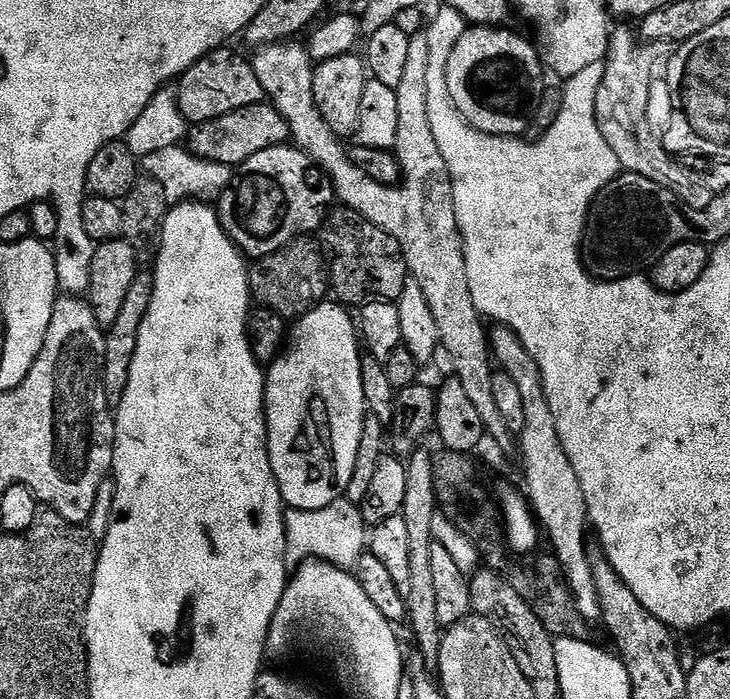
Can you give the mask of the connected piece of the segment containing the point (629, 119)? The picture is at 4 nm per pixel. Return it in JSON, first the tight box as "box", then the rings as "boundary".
{"box":[596,28,714,210],"boundary":[[[628,28],[611,29],[608,37],[608,54],[604,57],[604,73],[602,74],[602,86],[598,86],[596,95],[596,121],[598,130],[606,142],[610,142],[610,150],[618,158],[621,169],[632,174],[646,174],[651,180],[658,181],[666,190],[670,190],[676,195],[676,199],[688,208],[706,210],[710,206],[714,193],[710,186],[706,186],[706,178],[696,171],[695,167],[683,168],[679,164],[677,157],[664,149],[663,143],[652,133],[652,128],[648,125],[648,103],[652,100],[652,71],[656,68],[656,63],[660,60],[661,49],[651,42],[638,42],[635,31]]]}

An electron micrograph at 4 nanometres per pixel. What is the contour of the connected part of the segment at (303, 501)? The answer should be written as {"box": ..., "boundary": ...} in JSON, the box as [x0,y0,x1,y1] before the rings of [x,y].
{"box":[264,302,366,511],"boundary":[[[325,302],[319,308],[311,308],[305,316],[295,321],[290,328],[290,343],[281,351],[280,355],[267,365],[264,378],[264,418],[268,421],[268,453],[270,466],[274,470],[274,478],[278,482],[278,490],[282,494],[285,505],[289,509],[297,508],[302,511],[322,510],[330,506],[335,500],[345,495],[347,486],[350,485],[351,475],[354,474],[355,459],[358,456],[359,439],[362,438],[363,424],[366,417],[364,395],[362,394],[362,344],[358,339],[358,328],[354,323],[347,307],[337,306],[335,303]]]}

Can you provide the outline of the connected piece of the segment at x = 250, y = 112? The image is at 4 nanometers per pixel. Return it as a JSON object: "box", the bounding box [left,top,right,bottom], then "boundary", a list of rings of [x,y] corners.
{"box":[186,104,290,166],"boundary":[[[255,104],[242,110],[234,110],[230,114],[222,114],[222,118],[214,118],[210,122],[195,125],[187,133],[186,147],[198,158],[218,162],[229,166],[239,166],[246,163],[258,150],[270,150],[280,144],[289,143],[290,137],[286,118],[278,114],[271,104]]]}

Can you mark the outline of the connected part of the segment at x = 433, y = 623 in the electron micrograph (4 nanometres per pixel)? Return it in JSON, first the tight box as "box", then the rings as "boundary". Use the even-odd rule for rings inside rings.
{"box":[402,450,442,666],"boundary":[[[417,450],[407,457],[408,473],[406,474],[406,502],[402,513],[406,522],[406,535],[410,538],[410,594],[408,602],[407,627],[412,627],[412,636],[416,639],[416,648],[420,651],[419,659],[425,665],[436,666],[440,663],[440,642],[442,629],[438,622],[436,591],[432,580],[430,566],[430,546],[434,543],[432,527],[438,515],[436,491],[434,490],[433,453]]]}

